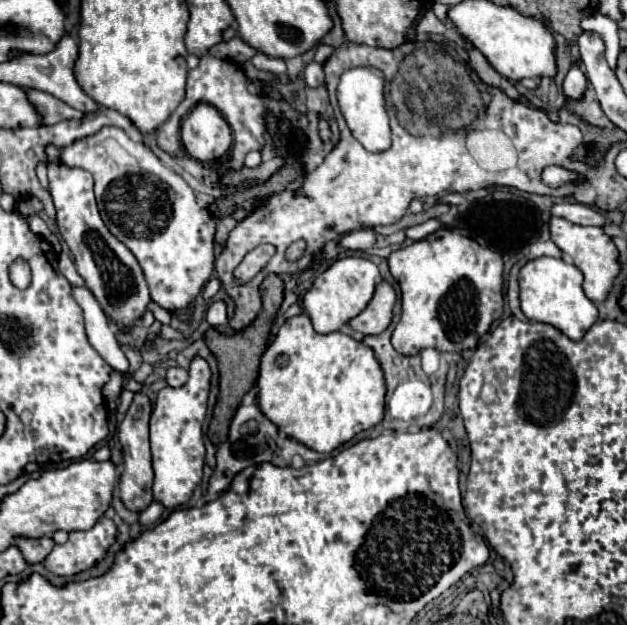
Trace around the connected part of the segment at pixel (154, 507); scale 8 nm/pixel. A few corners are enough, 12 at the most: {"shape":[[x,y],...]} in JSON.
{"shape":[[152,502],[142,512],[142,524],[158,522],[164,506]]}

